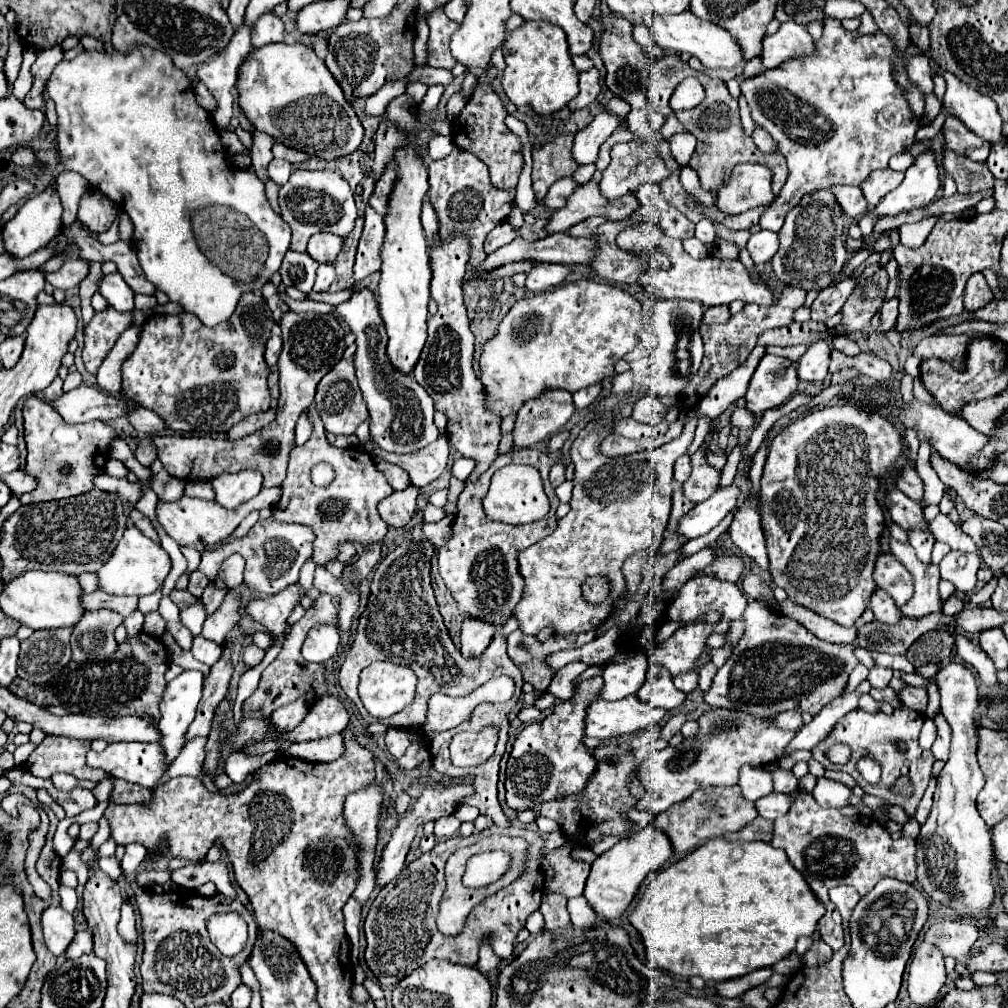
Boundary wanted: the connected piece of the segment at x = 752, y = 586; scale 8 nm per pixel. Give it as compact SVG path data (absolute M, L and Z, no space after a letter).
M747 573L741 581L741 589L747 597L755 599L755 601L761 601L761 599L773 599L773 591L771 587L757 575L757 573Z

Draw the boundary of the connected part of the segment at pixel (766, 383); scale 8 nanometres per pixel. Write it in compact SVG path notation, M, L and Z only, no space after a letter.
M765 355L759 361L745 393L747 409L761 415L767 409L783 405L795 395L797 383L797 369L791 359Z

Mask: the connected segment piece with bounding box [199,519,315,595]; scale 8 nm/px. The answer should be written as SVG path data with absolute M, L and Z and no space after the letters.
M259 519L245 537L229 541L213 551L203 551L199 571L203 571L209 579L215 579L221 563L229 555L239 553L245 559L245 583L243 585L247 589L253 589L265 595L275 595L283 591L285 587L297 583L301 565L313 555L313 539L315 535L307 525L277 523L275 519L267 519L267 521Z

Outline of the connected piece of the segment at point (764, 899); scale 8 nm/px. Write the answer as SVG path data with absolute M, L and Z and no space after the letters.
M715 837L711 841L707 841L703 847L695 849L693 853L689 853L687 857L683 857L681 861L677 861L675 865L671 865L669 869L661 871L661 873L655 873L651 875L645 883L649 883L645 887L645 893L641 895L637 907L629 913L629 921L631 925L641 933L643 937L643 943L645 943L645 953L651 961L657 963L659 969L671 973L671 975L677 975L677 977L693 977L693 975L699 975L703 977L705 981L713 981L713 983L719 983L719 981L727 981L727 979L735 979L735 977L741 977L741 975L747 975L749 971L757 971L757 969L763 969L763 967L771 967L775 965L777 961L781 959L787 959L793 951L795 951L795 943L801 935L805 937L811 937L817 929L817 923L819 919L823 917L825 913L825 907L823 903L813 895L813 891L809 891L809 885L805 883L805 879L799 875L799 871L789 863L785 851L781 849L775 849L771 847L769 843L763 843L763 841L753 841L753 843L731 843L723 837Z

